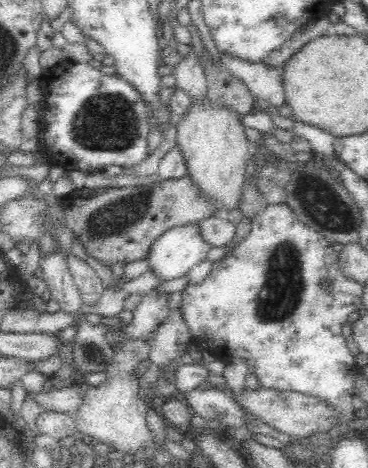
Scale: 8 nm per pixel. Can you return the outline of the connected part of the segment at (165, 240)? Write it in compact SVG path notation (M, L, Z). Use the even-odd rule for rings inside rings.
M198 223L188 224L168 229L155 239L145 260L149 271L163 282L186 277L192 267L207 260L210 248L198 232Z

